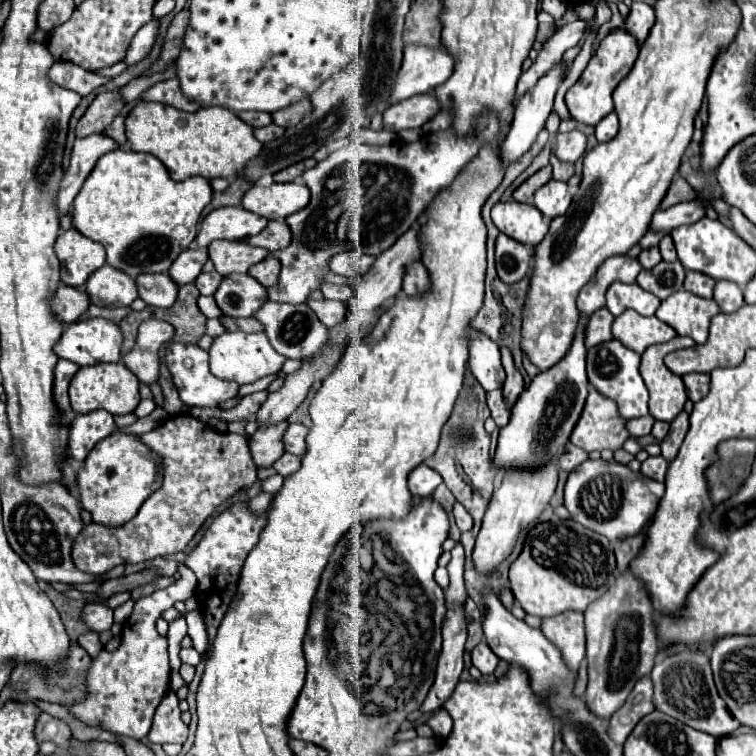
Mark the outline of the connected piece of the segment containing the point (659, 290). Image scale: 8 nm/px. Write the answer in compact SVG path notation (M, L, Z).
M660 261L654 269L648 269L648 271L642 271L636 279L636 283L654 293L658 299L666 299L668 295L672 295L674 291L680 291L682 289L682 283L684 283L684 275L686 275L686 269L682 267L680 261L676 263L666 263L666 261Z

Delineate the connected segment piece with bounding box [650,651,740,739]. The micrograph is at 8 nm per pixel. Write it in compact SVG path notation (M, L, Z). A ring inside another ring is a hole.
M682 651L676 655L664 657L654 665L650 677L654 681L654 707L660 709L662 713L698 729L698 731L710 733L716 739L726 737L740 727L740 723L726 709L724 701L718 697L718 691L712 681L710 659L706 653Z

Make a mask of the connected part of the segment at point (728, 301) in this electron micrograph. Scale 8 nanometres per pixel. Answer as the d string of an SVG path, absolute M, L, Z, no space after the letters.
M716 281L714 285L714 301L718 303L722 313L734 313L744 305L742 289L732 281Z

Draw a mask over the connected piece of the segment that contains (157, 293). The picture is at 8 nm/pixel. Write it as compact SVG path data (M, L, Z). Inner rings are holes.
M156 273L156 275L140 275L136 279L138 287L138 297L146 305L154 307L172 307L178 295L178 285L166 275L166 273Z

